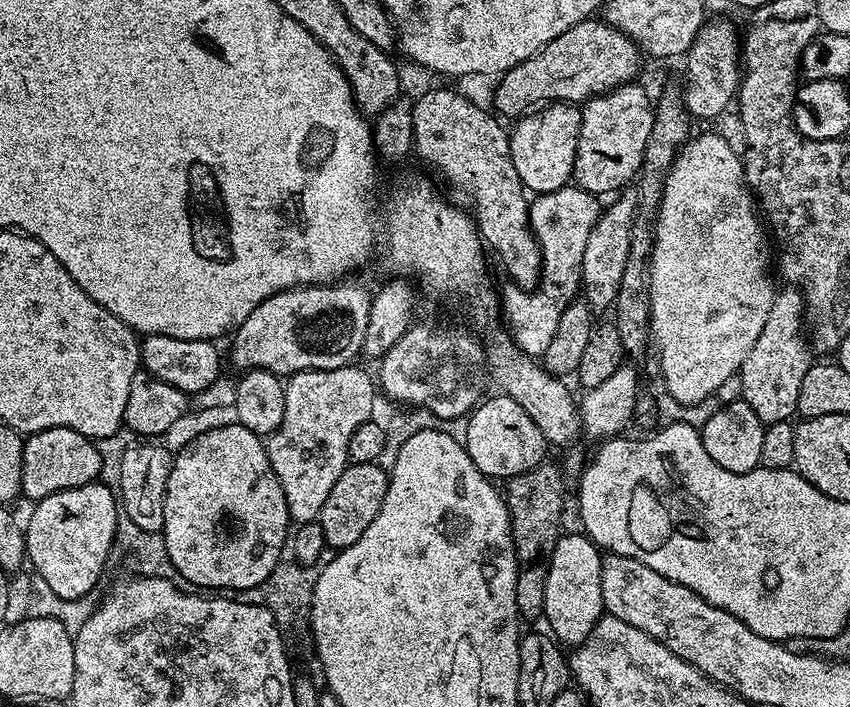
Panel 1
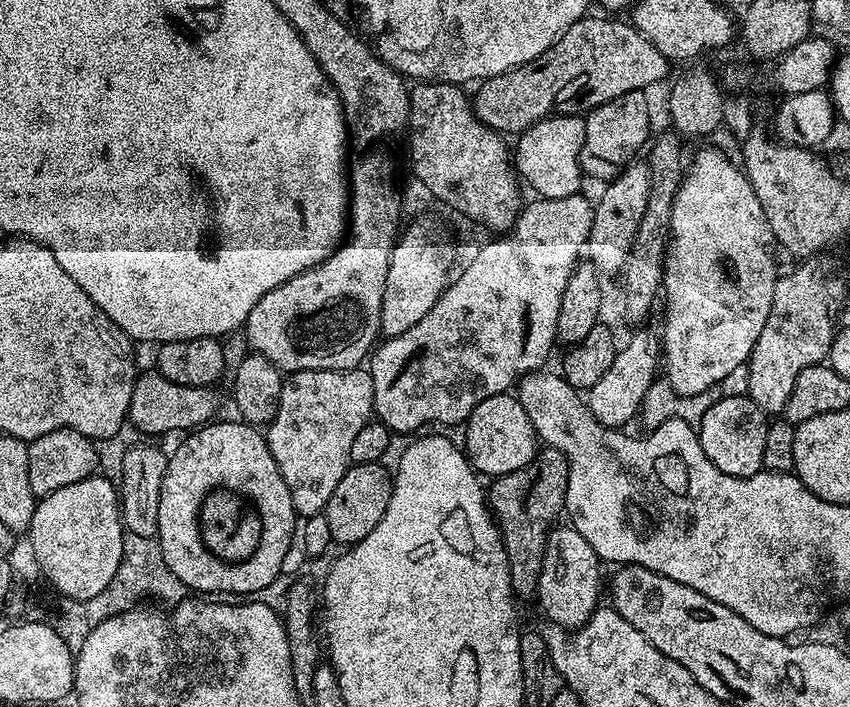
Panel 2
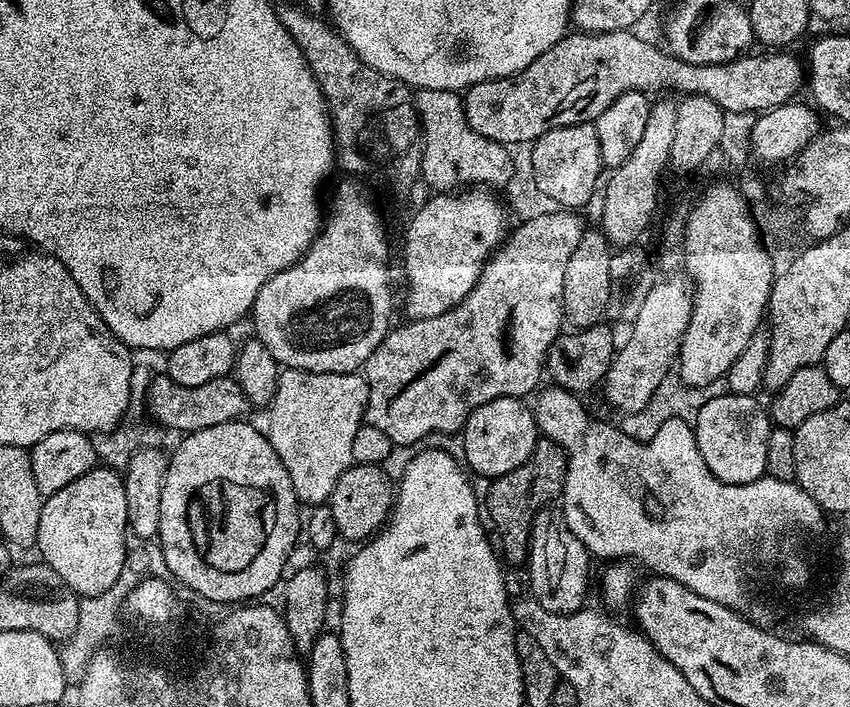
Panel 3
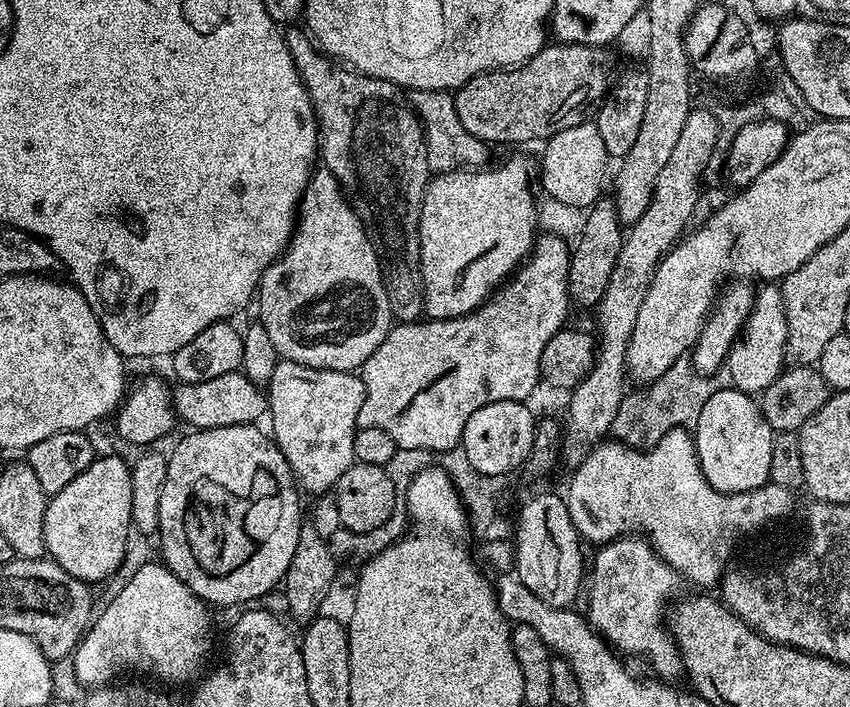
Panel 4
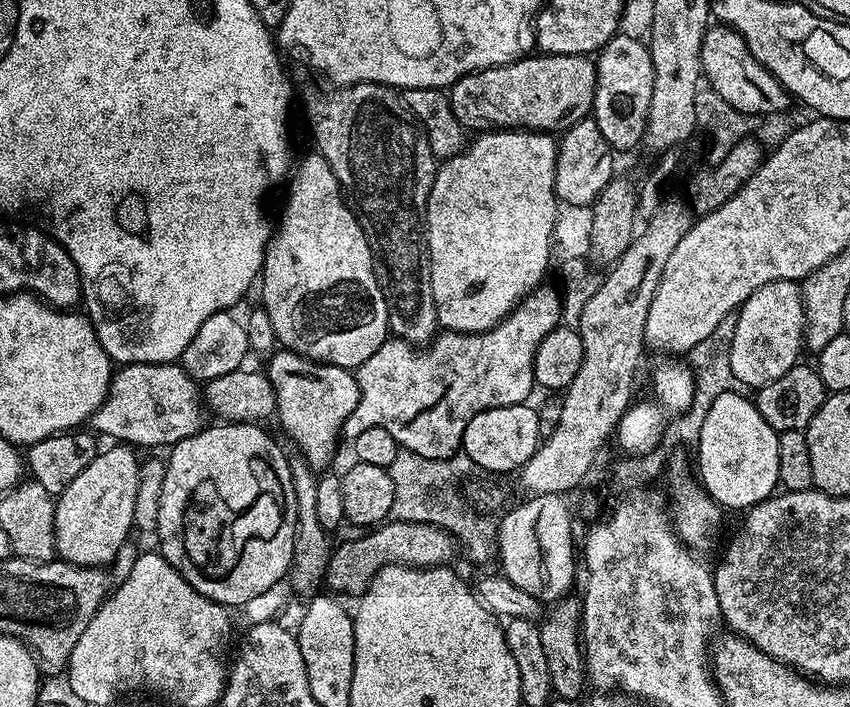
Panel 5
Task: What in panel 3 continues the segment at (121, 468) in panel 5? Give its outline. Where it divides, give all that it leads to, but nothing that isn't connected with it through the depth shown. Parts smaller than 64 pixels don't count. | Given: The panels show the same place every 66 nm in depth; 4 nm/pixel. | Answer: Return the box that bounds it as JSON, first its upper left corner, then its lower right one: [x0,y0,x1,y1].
[34,466,129,597]

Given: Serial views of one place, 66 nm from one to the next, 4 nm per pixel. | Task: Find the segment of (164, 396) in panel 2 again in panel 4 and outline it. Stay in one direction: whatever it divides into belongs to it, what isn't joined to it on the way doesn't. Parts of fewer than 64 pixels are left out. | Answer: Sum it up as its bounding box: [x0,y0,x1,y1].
[172,371,268,430]

